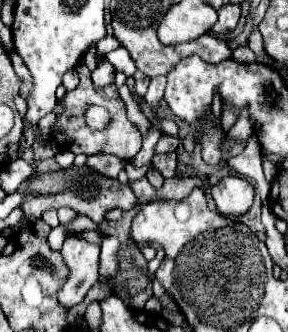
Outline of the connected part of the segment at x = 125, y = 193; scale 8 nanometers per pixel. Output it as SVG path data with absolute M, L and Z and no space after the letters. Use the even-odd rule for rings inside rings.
M69 166L57 172L37 172L31 176L29 184L23 190L23 202L21 202L21 210L23 216L31 222L37 222L41 212L51 210L51 208L61 208L67 206L71 210L75 210L77 214L85 214L89 216L95 224L99 224L99 220L103 220L103 214L107 210L113 208L121 208L121 210L131 210L137 204L137 196L133 194L133 190L129 188L129 184L121 184L119 180L111 180L105 178L103 174L91 170L89 166Z

